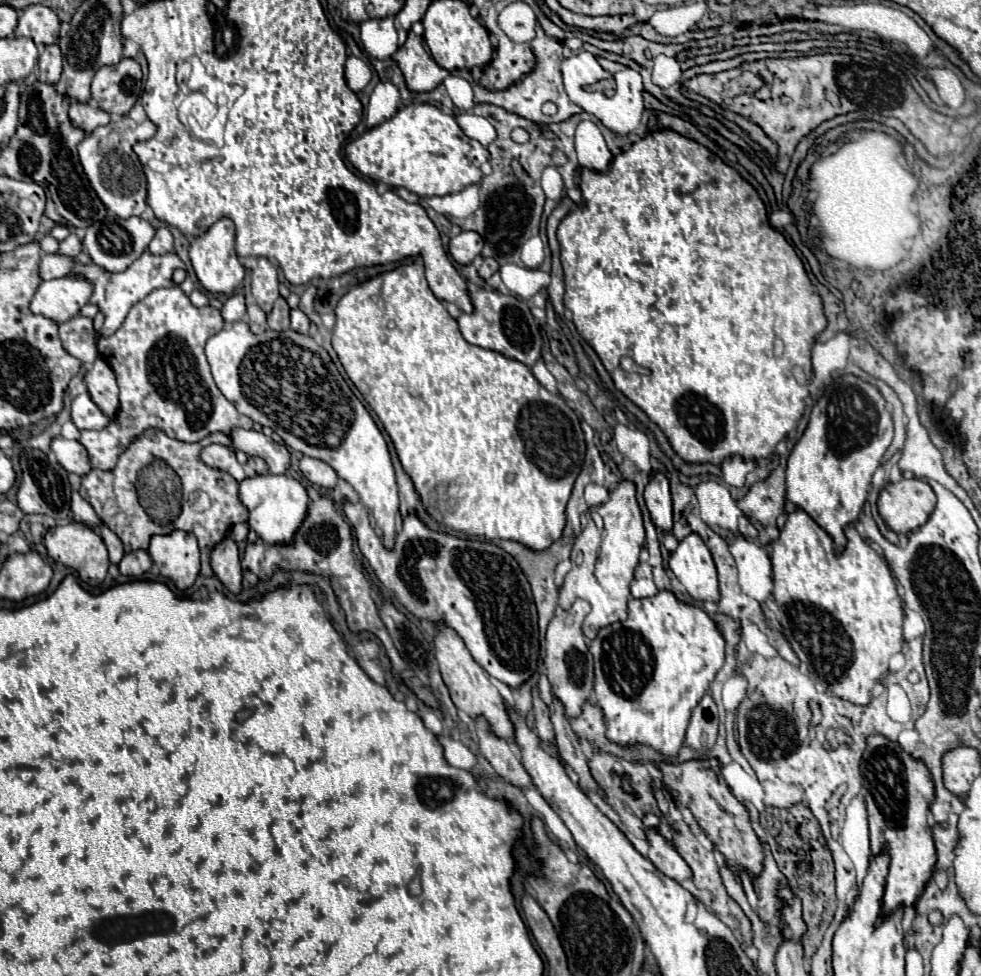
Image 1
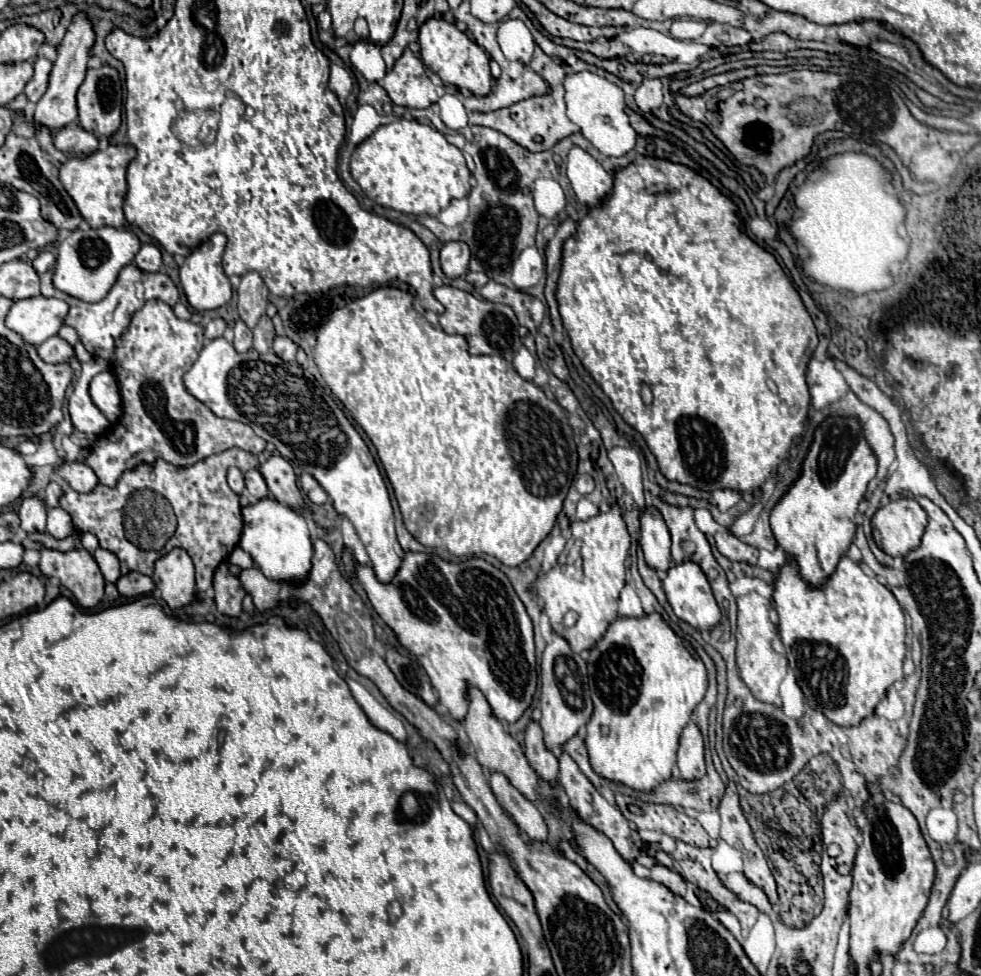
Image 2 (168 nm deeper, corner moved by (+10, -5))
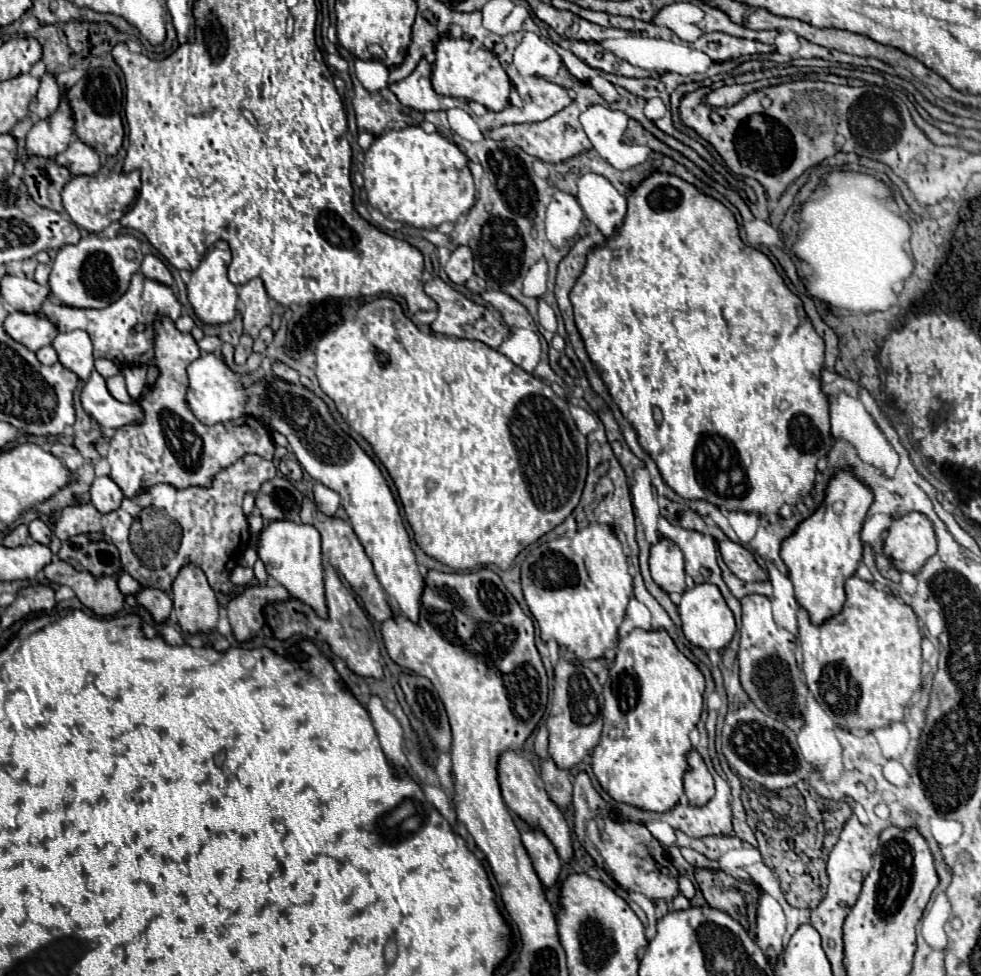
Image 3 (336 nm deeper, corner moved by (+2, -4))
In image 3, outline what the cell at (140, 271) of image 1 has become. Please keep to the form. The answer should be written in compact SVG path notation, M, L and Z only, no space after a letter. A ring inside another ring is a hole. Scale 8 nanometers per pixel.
M137 272L131 278L131 284L129 284L127 292L119 300L115 300L113 304L109 304L107 308L101 308L101 310L93 310L93 308L71 308L71 306L53 302L51 298L47 298L43 302L43 314L47 314L47 318L51 318L59 326L59 332L71 332L71 330L77 330L77 328L85 330L89 334L91 342L93 342L93 356L95 358L107 358L117 368L125 368L129 364L145 364L147 362L147 352L149 352L149 364L151 364L151 358L153 358L153 330L151 330L151 320L153 320L155 312L167 314L171 320L177 320L179 314L181 314L181 302L179 302L179 298L177 298L177 294L173 292L171 286L161 284L157 280L149 280L141 272ZM137 324L145 324L147 326L145 332L137 332L135 330Z

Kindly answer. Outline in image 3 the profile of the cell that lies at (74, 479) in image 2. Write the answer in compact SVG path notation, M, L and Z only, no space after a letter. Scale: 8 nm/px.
M97 476L89 488L91 504L99 512L111 512L119 508L119 502L123 500L123 492L109 476Z

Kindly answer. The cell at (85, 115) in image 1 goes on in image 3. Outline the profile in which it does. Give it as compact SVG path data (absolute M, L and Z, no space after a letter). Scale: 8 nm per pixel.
M73 138L71 144L61 154L55 156L55 160L61 166L67 166L71 174L95 174L101 168L97 150L81 142L79 138Z

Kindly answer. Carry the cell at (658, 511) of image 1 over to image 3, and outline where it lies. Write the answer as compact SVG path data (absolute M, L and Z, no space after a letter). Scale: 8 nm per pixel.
M659 538L651 546L651 576L665 592L683 592L685 590L685 568L683 552L669 538Z

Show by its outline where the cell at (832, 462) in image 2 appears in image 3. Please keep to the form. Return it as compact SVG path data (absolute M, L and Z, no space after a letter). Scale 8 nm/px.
M841 468L831 476L825 488L825 500L811 516L801 520L793 534L781 544L781 558L795 586L795 598L809 612L811 622L815 624L823 624L827 618L835 616L845 602L843 586L861 560L861 526L871 504L873 490L859 480L851 468Z

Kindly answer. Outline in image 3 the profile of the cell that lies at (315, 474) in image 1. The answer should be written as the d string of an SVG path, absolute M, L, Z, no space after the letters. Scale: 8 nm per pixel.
M315 482L315 486L313 486L313 494L315 494L315 502L317 502L317 506L325 512L325 514L335 514L335 510L339 508L339 494L335 494L333 490L329 490L327 486L323 486L323 484L319 484L319 482Z

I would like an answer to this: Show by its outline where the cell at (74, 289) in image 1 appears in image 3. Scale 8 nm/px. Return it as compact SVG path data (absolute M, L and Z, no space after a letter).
M11 312L3 324L7 334L37 352L39 348L53 342L59 334L57 324L53 324L45 314L27 314L27 312Z

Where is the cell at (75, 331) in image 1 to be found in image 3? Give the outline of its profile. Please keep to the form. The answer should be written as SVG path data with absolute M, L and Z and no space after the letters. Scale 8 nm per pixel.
M43 346L43 348L37 352L37 358L39 358L39 362L43 362L43 364L55 364L55 362L59 362L59 356L57 356L57 352L55 352L53 346Z

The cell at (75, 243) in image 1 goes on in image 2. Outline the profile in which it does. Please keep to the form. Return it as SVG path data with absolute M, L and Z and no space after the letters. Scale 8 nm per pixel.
M41 251L41 253L39 253L39 257L37 257L31 265L33 265L33 269L41 275L41 273L45 273L45 271L53 269L53 265L55 265L55 255L53 255L53 253L49 253L49 251Z

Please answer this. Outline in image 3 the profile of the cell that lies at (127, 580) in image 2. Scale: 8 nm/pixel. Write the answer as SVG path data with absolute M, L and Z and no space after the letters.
M141 588L135 598L141 606L145 606L151 612L151 616L157 622L163 622L173 608L171 598L163 590L157 590L157 588Z

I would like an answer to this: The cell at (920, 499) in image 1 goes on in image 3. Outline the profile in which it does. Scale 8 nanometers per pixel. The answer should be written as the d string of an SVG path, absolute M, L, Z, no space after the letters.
M921 512L895 518L887 530L883 550L897 570L917 574L937 550L933 522Z

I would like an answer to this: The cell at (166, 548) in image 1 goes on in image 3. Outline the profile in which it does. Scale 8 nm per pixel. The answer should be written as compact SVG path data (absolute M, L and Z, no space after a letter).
M185 564L179 570L173 580L171 598L177 622L185 632L211 632L217 628L215 592L199 566Z

